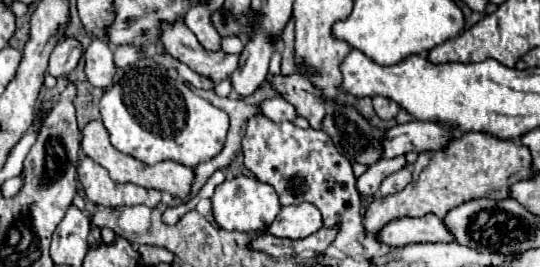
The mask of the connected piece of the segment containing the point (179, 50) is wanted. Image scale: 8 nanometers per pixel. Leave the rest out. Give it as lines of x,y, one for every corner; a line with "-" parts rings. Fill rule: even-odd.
178,20
174,26
164,26
162,46
170,56
190,66
196,74
208,76
214,80
214,84
230,78
238,66
236,54
206,50
182,20

